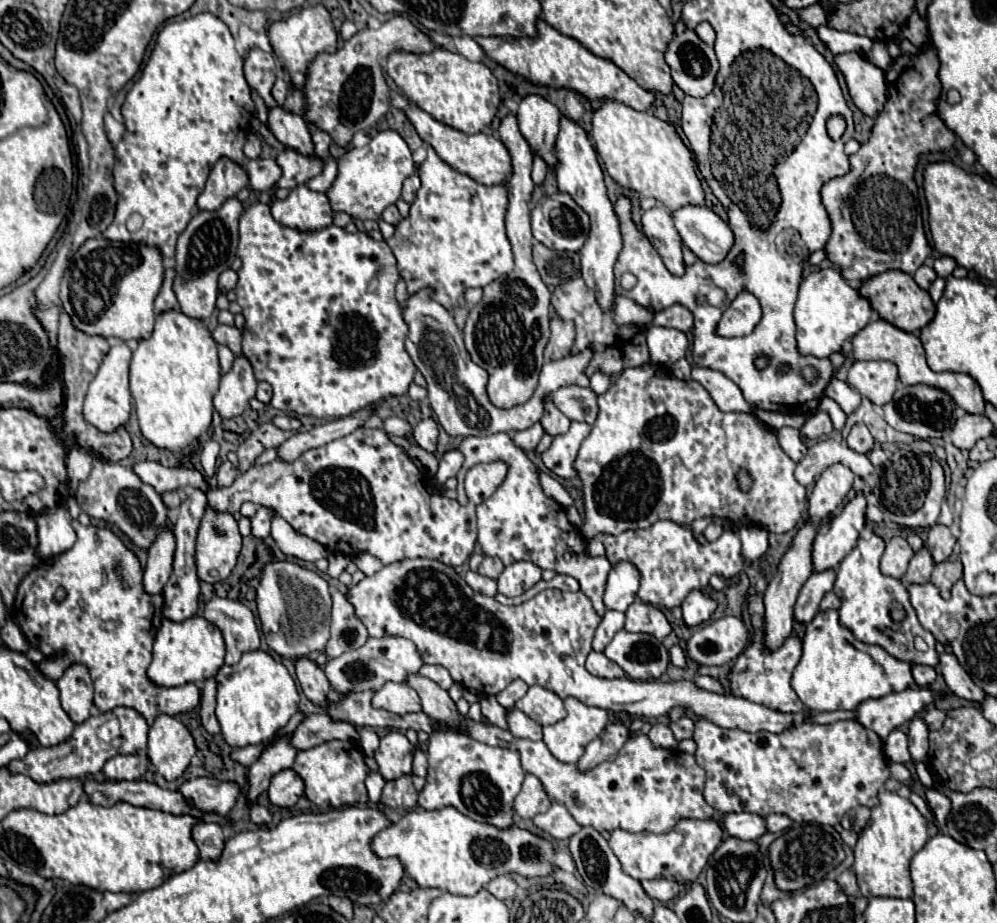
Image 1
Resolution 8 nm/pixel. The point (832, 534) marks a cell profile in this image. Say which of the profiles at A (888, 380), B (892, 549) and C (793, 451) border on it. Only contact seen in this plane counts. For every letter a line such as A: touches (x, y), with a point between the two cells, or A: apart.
A: apart
B: apart
C: apart

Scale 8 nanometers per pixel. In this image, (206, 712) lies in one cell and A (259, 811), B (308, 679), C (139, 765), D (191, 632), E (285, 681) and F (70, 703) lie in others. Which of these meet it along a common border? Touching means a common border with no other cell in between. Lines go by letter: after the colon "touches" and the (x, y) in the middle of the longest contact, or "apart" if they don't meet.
A: apart
B: apart
C: apart
D: touches (207, 679)
E: touches (215, 705)
F: apart

